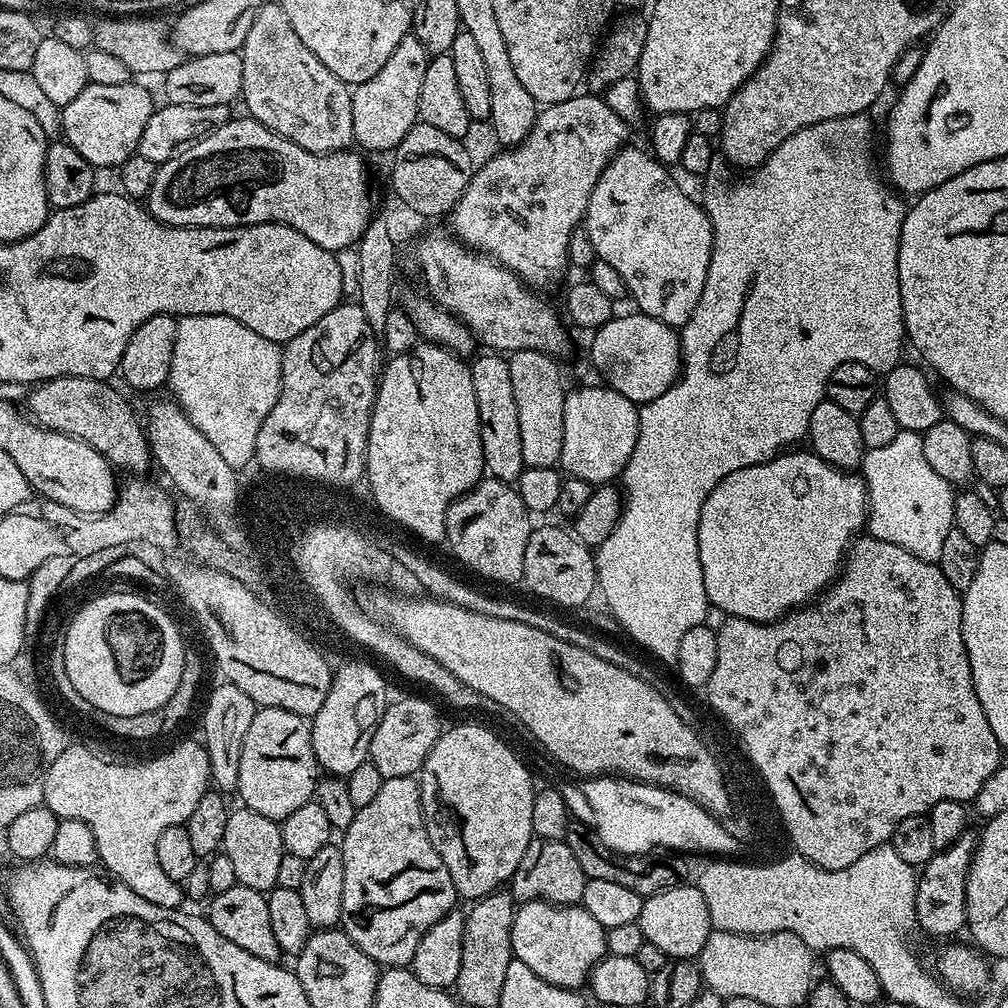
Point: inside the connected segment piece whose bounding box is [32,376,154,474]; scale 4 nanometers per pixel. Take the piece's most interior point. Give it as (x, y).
(90, 410)

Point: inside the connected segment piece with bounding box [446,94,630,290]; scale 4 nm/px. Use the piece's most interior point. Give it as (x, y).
(519, 208)

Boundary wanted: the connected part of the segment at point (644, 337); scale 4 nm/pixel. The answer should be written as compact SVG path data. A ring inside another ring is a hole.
M633 313L614 316L595 329L590 340L596 344L596 352L620 352L620 376L673 376L677 379L682 367L679 333L644 313Z

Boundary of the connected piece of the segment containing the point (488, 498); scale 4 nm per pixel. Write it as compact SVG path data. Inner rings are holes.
M482 478L469 492L462 493L448 506L444 534L446 544L472 572L496 584L517 584L524 579L526 542L534 527L533 517L517 489L501 480Z

